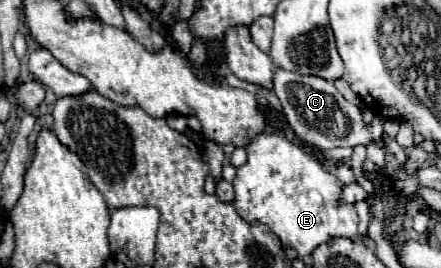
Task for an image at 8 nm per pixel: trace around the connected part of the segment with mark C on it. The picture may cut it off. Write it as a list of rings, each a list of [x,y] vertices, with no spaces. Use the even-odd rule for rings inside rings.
[[[276,69],[274,75],[274,93],[284,107],[286,121],[294,129],[296,137],[300,137],[310,149],[332,149],[332,147],[356,147],[370,145],[374,141],[382,141],[384,135],[384,119],[374,119],[372,125],[362,121],[360,109],[346,101],[334,83],[320,77],[306,77],[292,71]]]

